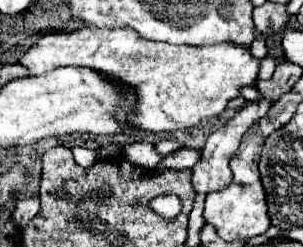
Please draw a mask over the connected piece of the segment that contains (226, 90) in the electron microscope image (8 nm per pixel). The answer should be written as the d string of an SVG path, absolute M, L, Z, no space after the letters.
M80 28L42 36L22 58L20 64L30 70L30 76L46 74L60 66L86 66L112 76L116 82L132 86L138 96L136 116L126 116L118 110L118 118L130 118L134 128L144 132L174 132L196 126L202 118L218 116L226 104L240 96L244 86L256 86L260 60L242 44L216 46L176 46L142 38L132 28Z

